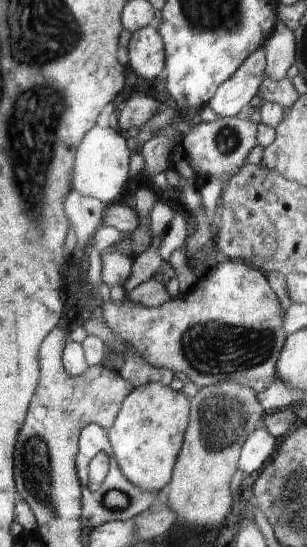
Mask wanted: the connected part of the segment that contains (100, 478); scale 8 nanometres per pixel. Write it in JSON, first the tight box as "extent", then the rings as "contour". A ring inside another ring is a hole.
{"extent":[87,382,190,492],"contour":[[[151,382],[133,387],[122,401],[116,420],[107,431],[113,448],[111,456],[100,450],[87,466],[88,489],[91,492],[100,489],[108,475],[110,459],[114,458],[122,474],[132,484],[145,491],[166,491],[183,445],[190,405],[184,393],[172,389],[170,385]]]}

